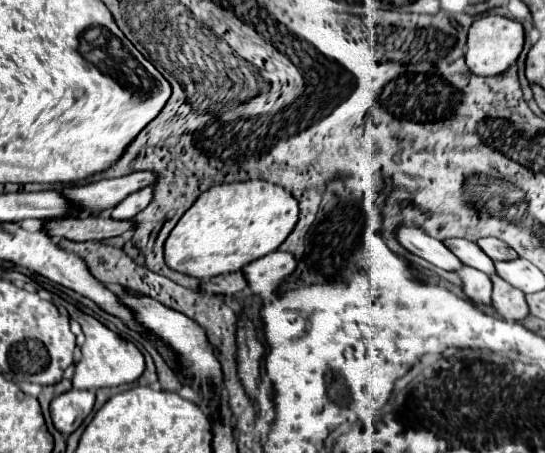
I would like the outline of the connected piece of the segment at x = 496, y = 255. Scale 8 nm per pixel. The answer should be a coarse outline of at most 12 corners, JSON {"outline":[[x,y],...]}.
{"outline":[[485,237],[479,245],[493,261],[513,261],[515,253],[501,239]]}

